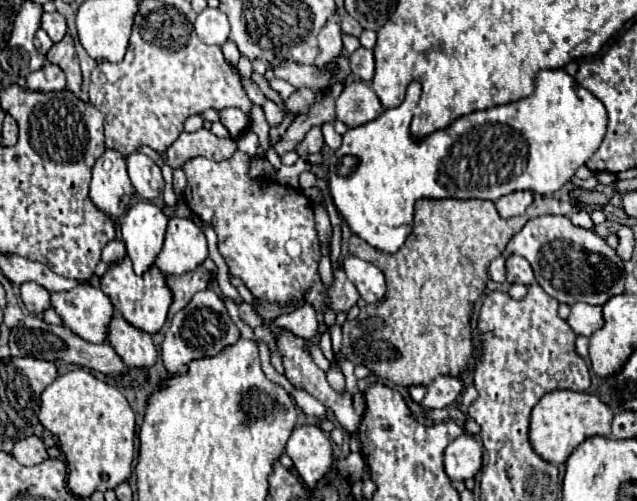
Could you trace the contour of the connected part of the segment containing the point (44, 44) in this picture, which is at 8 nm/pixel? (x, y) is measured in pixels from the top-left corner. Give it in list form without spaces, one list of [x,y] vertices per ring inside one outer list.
[[[37,30],[37,34],[35,34],[35,46],[37,46],[37,50],[39,50],[41,54],[47,54],[49,48],[53,46],[53,42],[51,42],[51,38],[47,36],[45,30]]]

